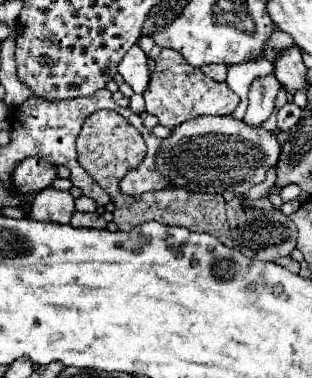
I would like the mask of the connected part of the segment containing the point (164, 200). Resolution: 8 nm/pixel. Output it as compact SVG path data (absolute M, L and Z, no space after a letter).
M162 189L162 191L150 191L144 193L142 197L134 199L124 193L120 193L120 199L114 201L114 223L118 225L120 231L130 231L142 223L148 221L158 221L162 225L178 225L186 227L190 231L202 231L218 237L224 245L232 247L230 239L230 229L226 223L226 213L224 213L224 197L222 195L212 195L212 193L190 193L188 189Z

